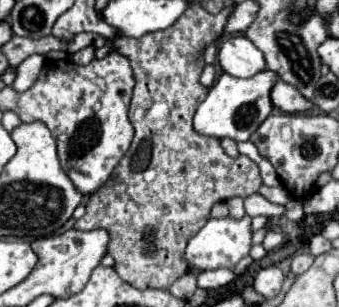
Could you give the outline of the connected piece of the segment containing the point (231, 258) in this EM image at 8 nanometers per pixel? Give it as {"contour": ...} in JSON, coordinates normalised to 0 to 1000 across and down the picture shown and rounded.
{"contour":[[[723,700],[711,720],[693,720],[681,707],[664,713],[617,713],[599,746],[558,779],[552,811],[546,811],[546,844],[563,863],[569,883],[593,889],[611,876],[640,876],[640,870],[670,870],[693,876],[693,863],[735,831],[740,811],[740,707]]]}

